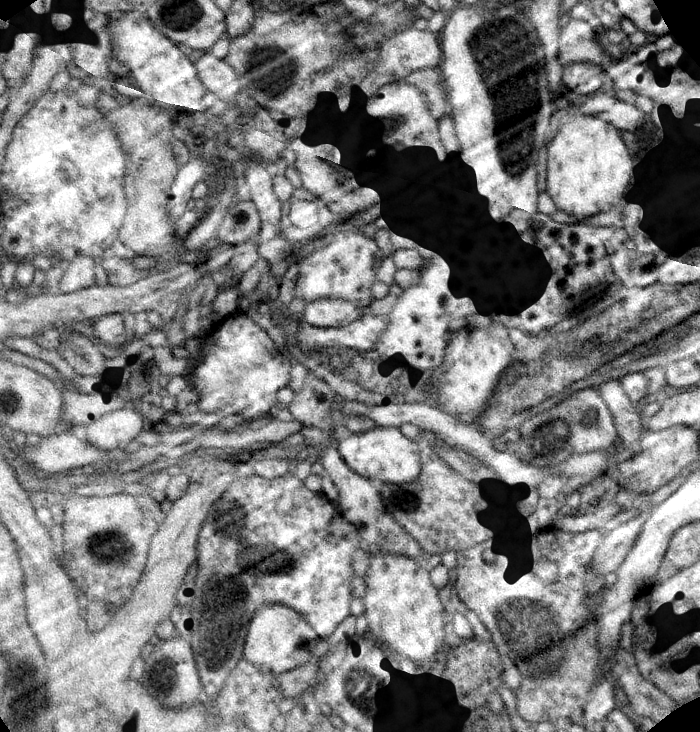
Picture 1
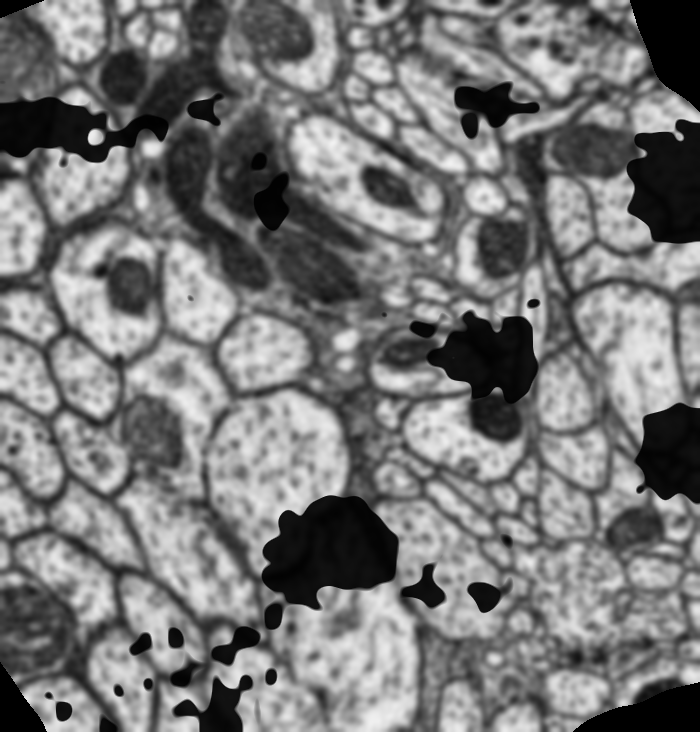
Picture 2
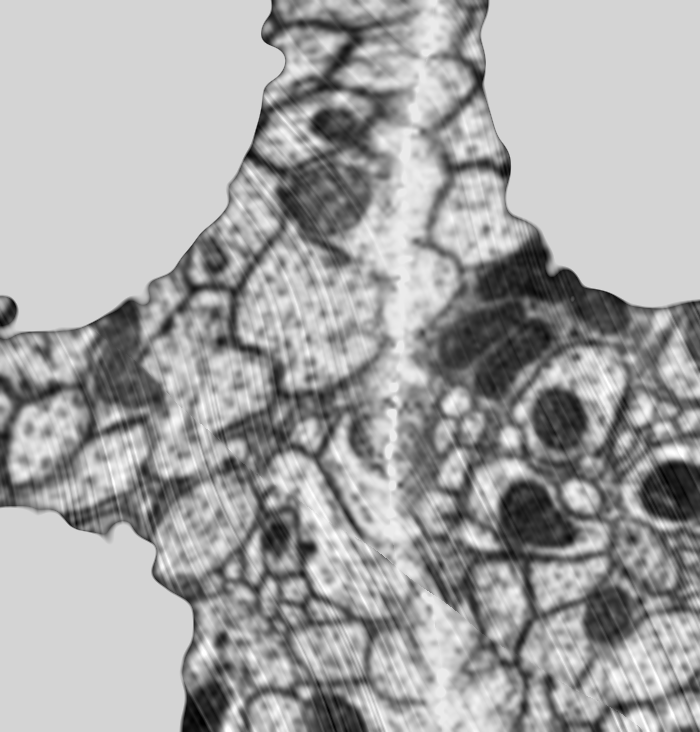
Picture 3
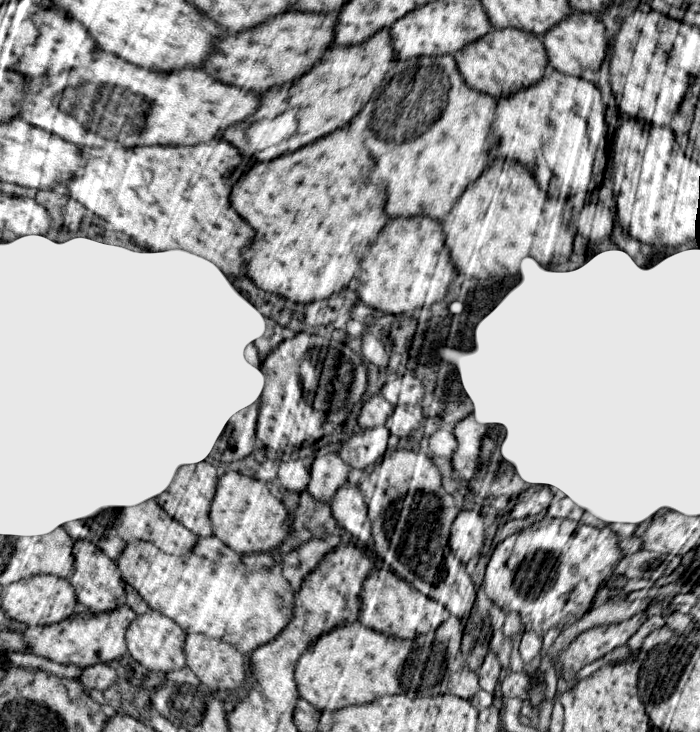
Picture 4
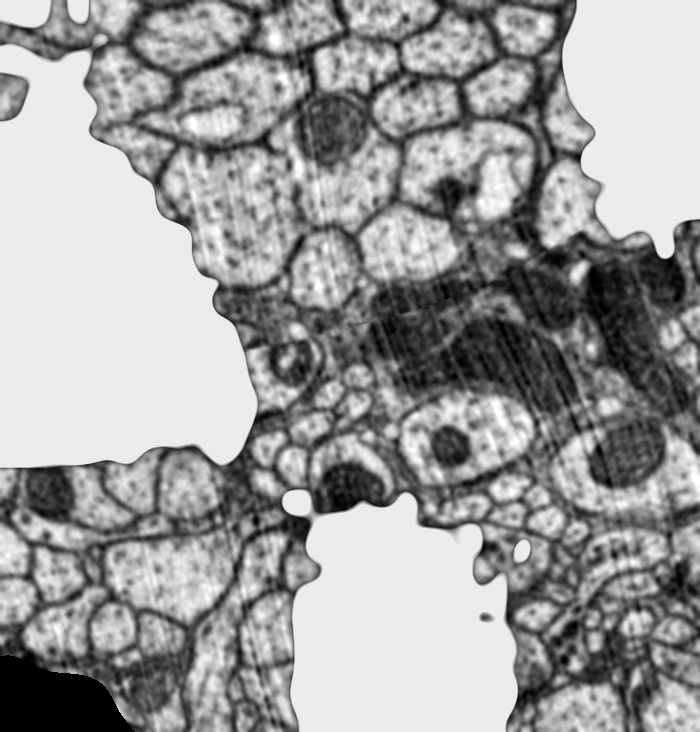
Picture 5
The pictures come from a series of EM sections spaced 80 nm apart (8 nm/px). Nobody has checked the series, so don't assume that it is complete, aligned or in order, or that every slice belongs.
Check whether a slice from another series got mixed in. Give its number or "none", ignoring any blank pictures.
1

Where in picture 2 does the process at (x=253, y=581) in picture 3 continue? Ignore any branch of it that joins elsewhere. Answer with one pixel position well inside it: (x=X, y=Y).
(x=459, y=509)

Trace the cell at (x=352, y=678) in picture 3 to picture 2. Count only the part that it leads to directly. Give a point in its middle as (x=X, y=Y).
(x=566, y=512)

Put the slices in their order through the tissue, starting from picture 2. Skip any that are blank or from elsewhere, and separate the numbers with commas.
2, 5, 4, 3

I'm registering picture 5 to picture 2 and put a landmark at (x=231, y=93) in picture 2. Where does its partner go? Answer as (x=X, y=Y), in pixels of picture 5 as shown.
(x=585, y=375)

